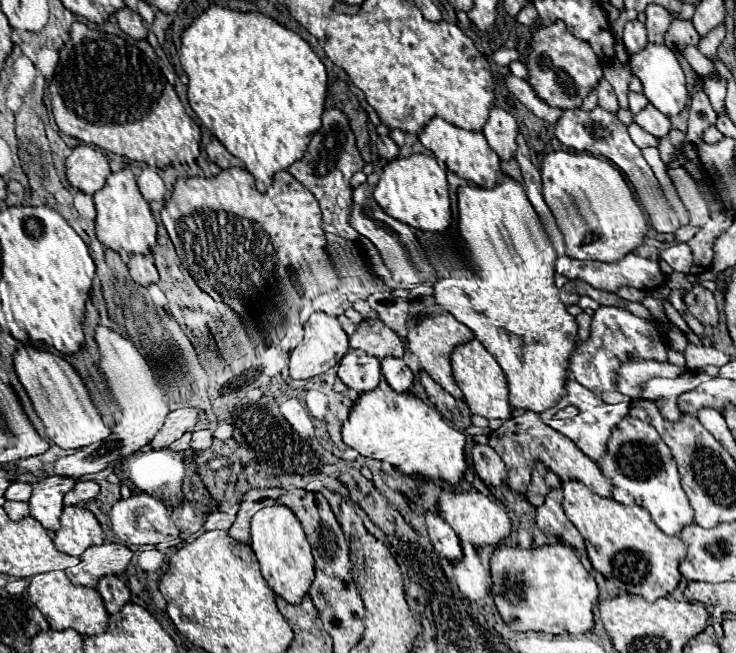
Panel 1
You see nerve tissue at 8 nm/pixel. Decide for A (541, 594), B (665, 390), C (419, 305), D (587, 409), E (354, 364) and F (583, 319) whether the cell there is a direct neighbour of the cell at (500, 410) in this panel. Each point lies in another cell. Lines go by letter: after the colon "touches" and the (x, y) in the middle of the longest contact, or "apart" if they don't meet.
A: apart
B: apart
C: touches (451, 366)
D: apart
E: apart
F: apart

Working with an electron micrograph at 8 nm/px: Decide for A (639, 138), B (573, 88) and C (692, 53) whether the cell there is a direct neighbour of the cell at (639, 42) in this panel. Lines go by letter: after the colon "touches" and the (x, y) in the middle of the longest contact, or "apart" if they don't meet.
A: apart
B: apart
C: apart

